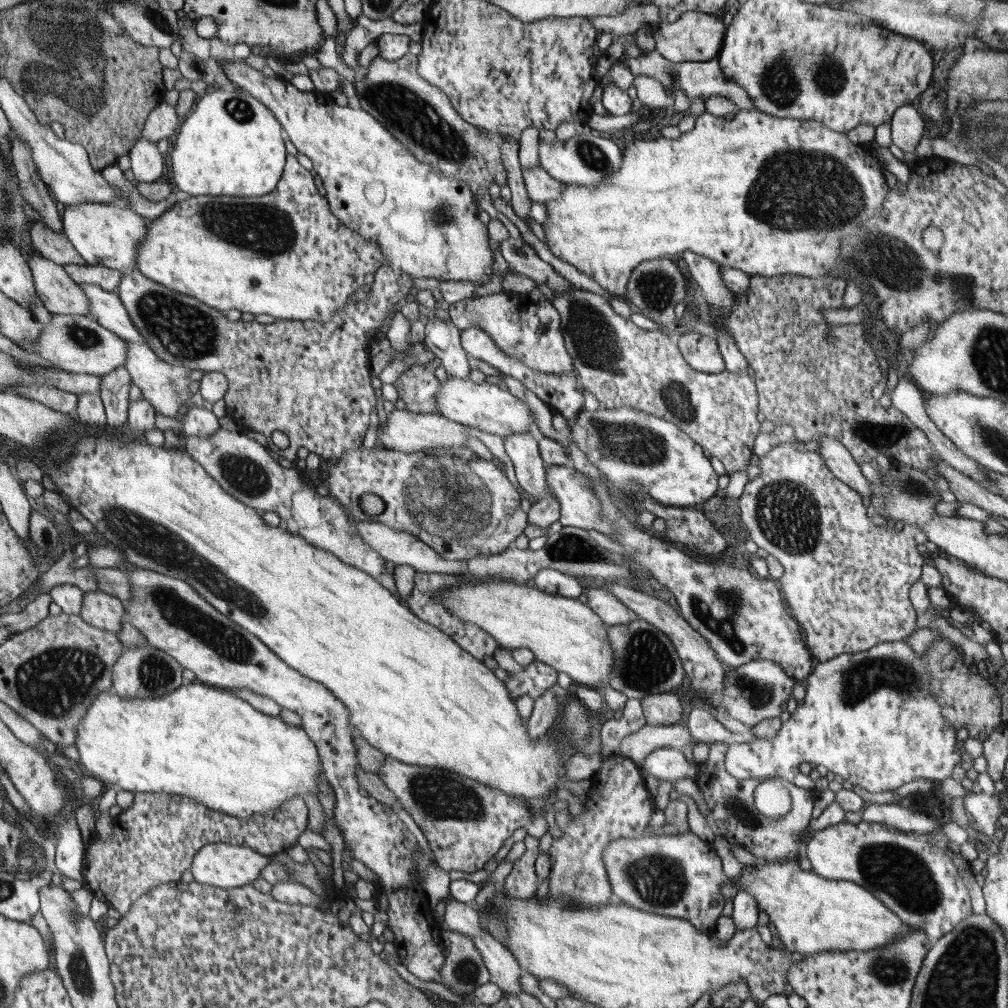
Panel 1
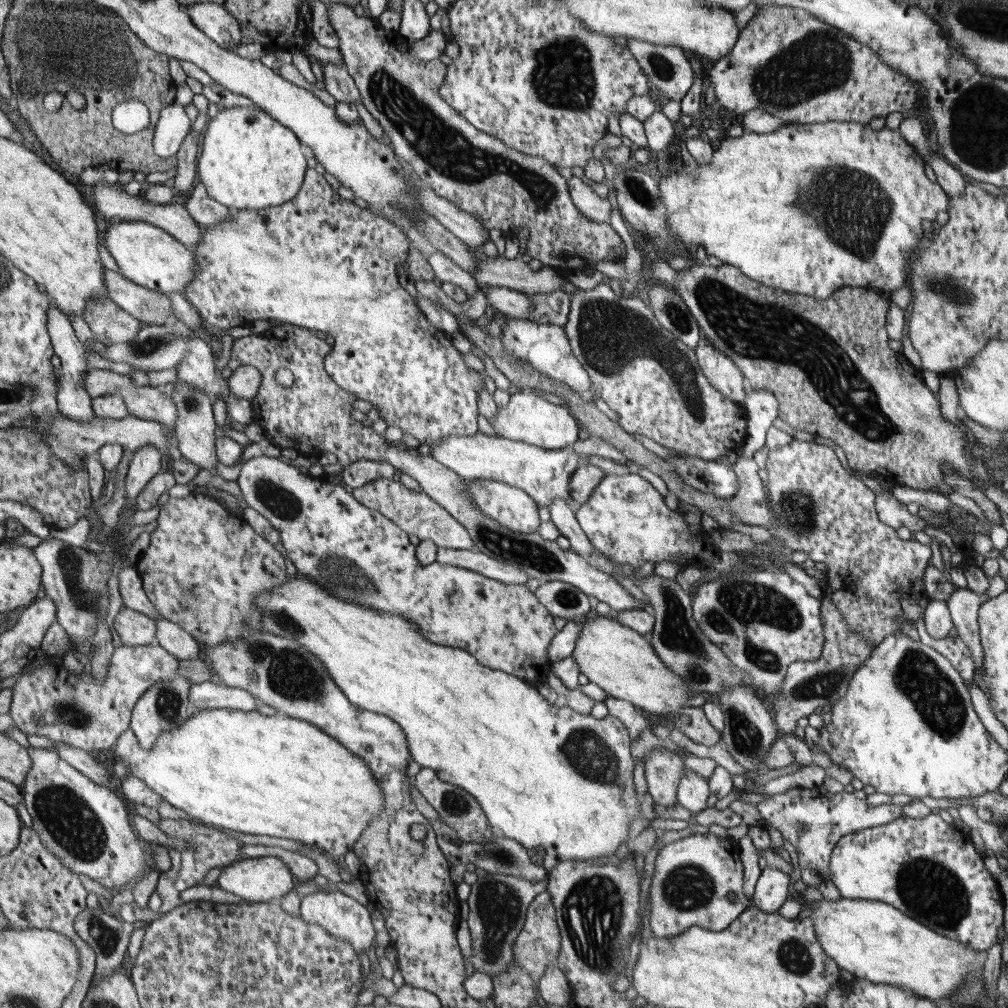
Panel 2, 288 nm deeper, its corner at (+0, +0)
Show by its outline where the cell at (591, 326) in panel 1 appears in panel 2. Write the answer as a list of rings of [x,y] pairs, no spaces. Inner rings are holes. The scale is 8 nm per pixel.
[[[601,282],[593,290],[579,290],[571,296],[569,320],[563,326],[571,352],[589,374],[595,396],[619,414],[617,424],[627,434],[641,434],[649,440],[669,448],[671,452],[687,454],[687,458],[699,458],[705,462],[719,462],[727,452],[741,452],[747,442],[747,410],[721,392],[717,392],[703,376],[695,350],[679,342],[669,330],[665,330],[651,306],[639,298],[617,298],[607,282]]]

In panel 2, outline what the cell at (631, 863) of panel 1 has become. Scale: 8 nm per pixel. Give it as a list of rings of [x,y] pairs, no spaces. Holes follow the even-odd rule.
[[[693,834],[687,838],[681,838],[677,842],[671,842],[663,846],[655,856],[655,872],[651,878],[649,888],[649,900],[651,900],[651,914],[649,924],[655,938],[675,938],[677,934],[683,934],[691,926],[701,926],[711,932],[721,932],[731,922],[735,922],[747,908],[753,906],[753,900],[745,896],[743,892],[743,862],[739,862],[741,856],[735,850],[735,844],[729,838],[719,838],[713,834]]]

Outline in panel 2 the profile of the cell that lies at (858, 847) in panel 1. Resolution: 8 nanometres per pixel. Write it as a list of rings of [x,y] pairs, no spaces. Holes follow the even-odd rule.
[[[931,812],[919,820],[901,816],[883,826],[863,828],[839,838],[829,858],[829,880],[841,898],[885,902],[943,938],[961,942],[977,952],[987,952],[997,942],[997,928],[1003,926],[1003,898],[995,878],[985,870],[983,860],[985,858],[975,852],[969,836],[959,832],[959,826],[947,824],[937,812]]]

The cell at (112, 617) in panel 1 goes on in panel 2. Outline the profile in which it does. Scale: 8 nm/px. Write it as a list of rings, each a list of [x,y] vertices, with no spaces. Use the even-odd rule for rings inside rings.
[[[129,608],[119,610],[113,628],[125,646],[149,646],[157,638],[157,622]]]

